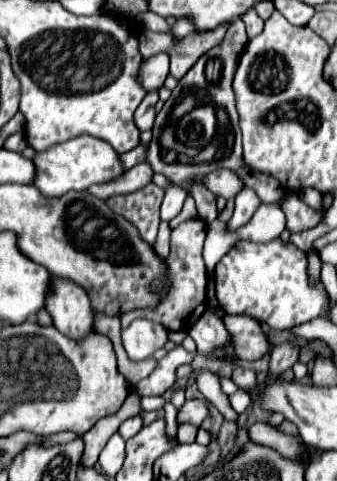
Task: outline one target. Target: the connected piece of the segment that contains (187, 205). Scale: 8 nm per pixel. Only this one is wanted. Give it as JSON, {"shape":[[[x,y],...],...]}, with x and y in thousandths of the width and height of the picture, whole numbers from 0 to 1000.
{"shape":[[[558,407],[552,420],[546,420],[540,441],[534,441],[522,453],[504,457],[504,474],[522,474],[534,462],[546,462],[546,457],[576,457],[576,453],[582,453],[582,424],[576,424],[576,412]]]}

